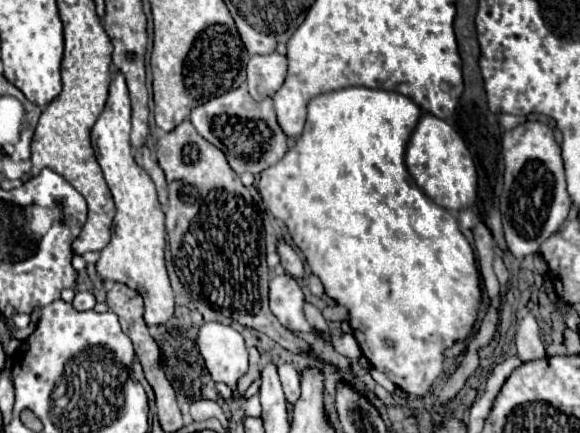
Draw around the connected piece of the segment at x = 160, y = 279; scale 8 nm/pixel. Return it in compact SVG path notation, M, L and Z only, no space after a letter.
M116 72L104 112L98 116L92 128L92 142L96 148L98 164L102 166L106 184L116 202L116 216L112 224L112 240L100 252L96 270L102 280L124 282L126 286L138 290L144 296L146 304L146 324L164 324L174 314L174 292L168 280L164 266L164 248L166 248L166 230L164 230L164 212L156 196L152 178L142 170L132 156L130 146L130 96L124 82L124 74Z

